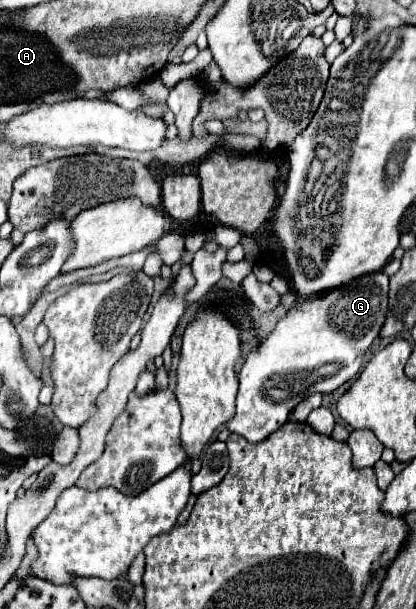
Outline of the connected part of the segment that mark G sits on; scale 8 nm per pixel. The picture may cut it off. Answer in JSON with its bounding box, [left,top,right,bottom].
[226,271,388,443]

